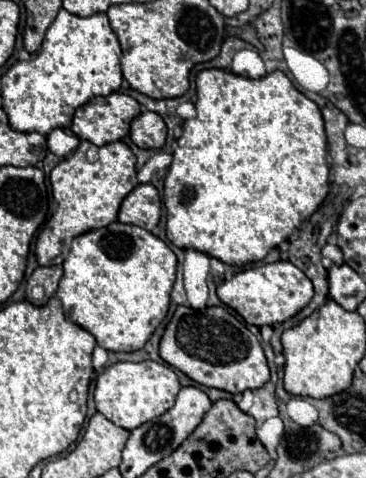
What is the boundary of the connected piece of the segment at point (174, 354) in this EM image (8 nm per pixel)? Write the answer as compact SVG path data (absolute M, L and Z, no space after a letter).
M179 306L175 310L159 346L159 354L169 366L181 370L201 386L225 390L231 394L255 390L269 382L269 366L261 344L247 330L241 318L229 314L225 308L211 306L211 318L203 322L205 328L199 324L199 314L187 306Z

